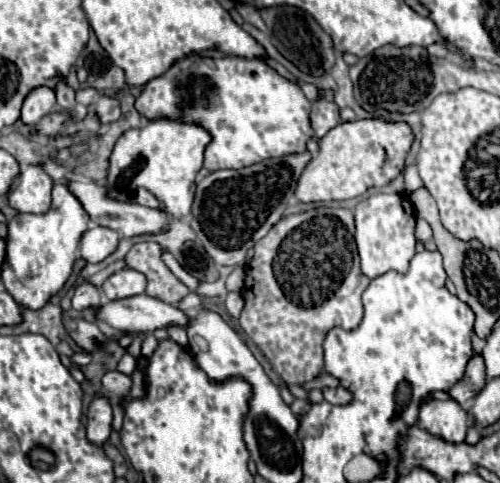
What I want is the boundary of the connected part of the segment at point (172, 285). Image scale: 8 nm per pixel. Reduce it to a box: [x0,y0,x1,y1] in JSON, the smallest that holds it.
[127,242,187,304]

